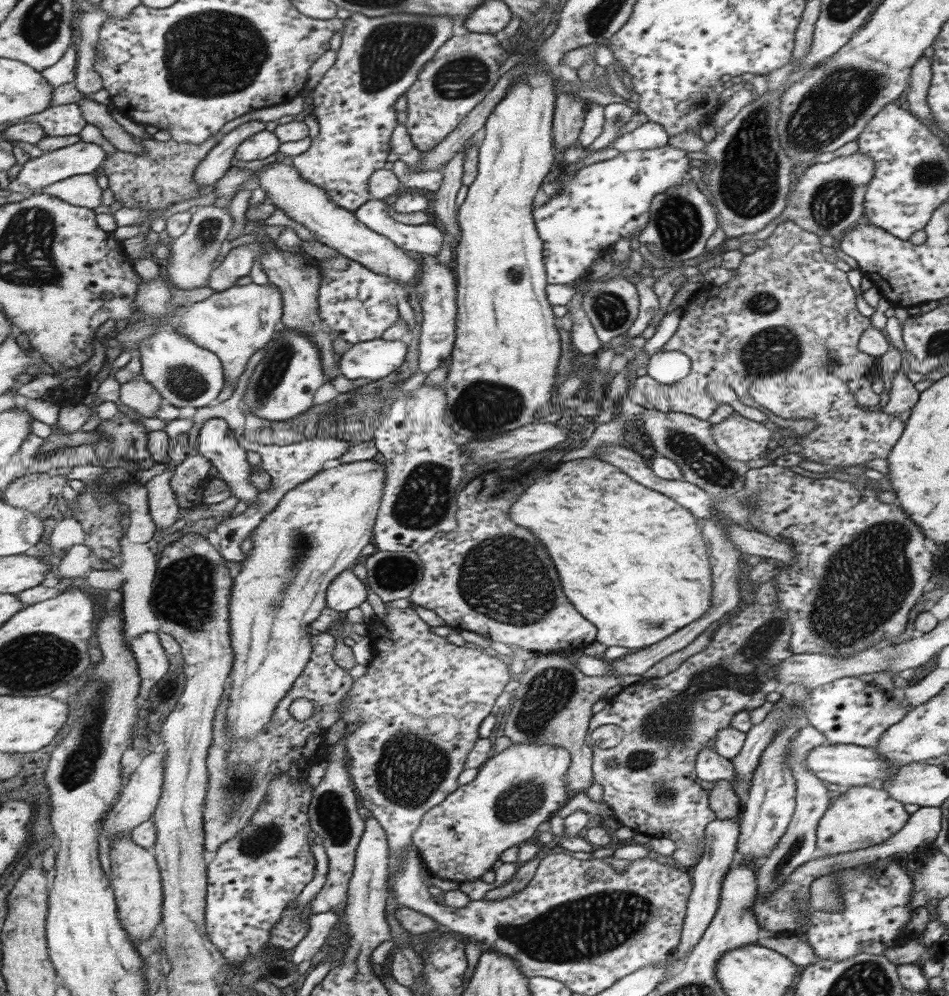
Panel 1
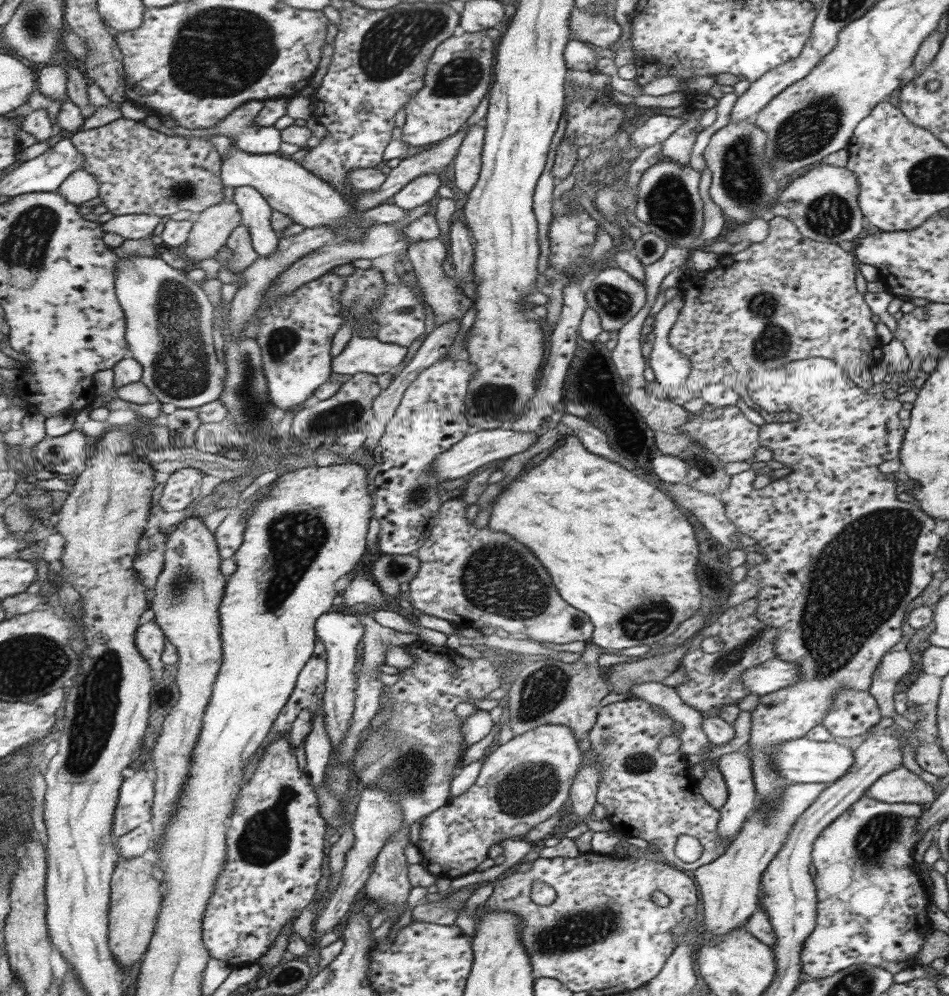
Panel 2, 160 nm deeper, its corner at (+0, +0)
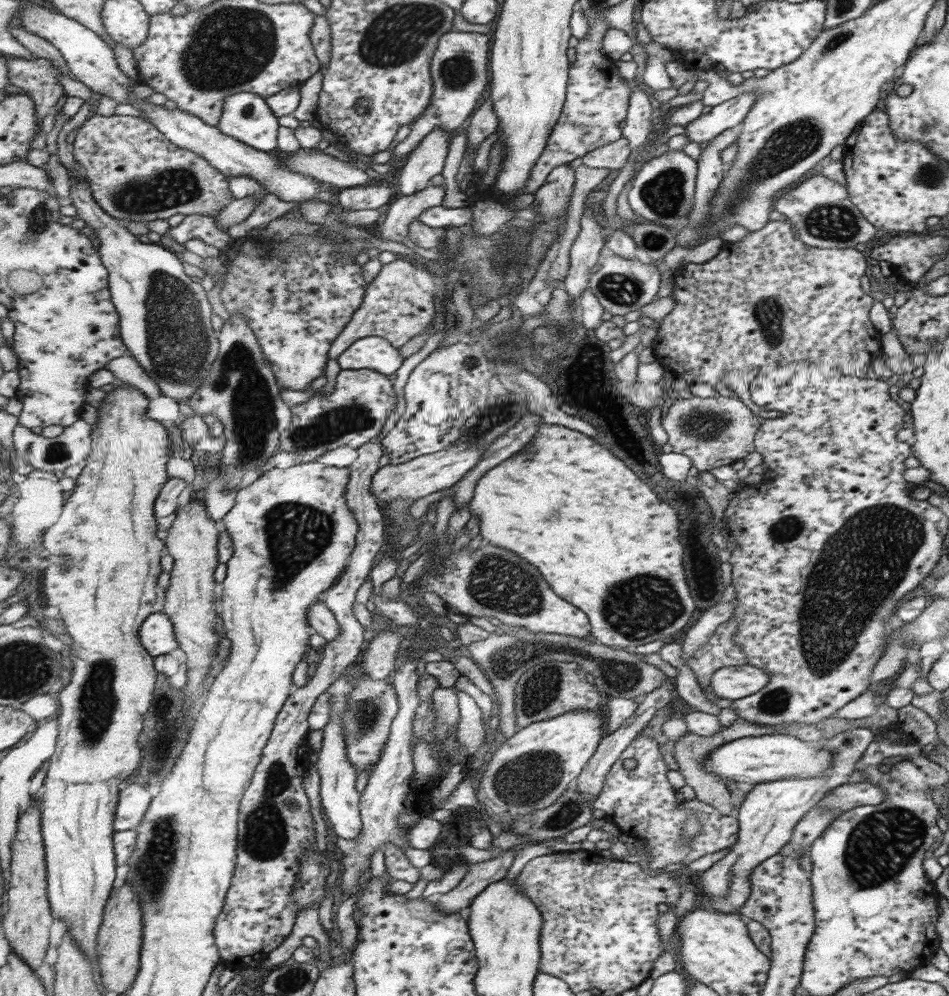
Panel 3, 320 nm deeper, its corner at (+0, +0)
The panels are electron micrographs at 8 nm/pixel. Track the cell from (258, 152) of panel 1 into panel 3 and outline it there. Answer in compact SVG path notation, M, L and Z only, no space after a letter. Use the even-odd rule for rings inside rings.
M239 92L230 94L226 100L222 120L218 127L229 136L246 142L249 146L255 147L263 152L271 152L277 148L277 134L279 134L279 117L271 110L267 99L254 92Z

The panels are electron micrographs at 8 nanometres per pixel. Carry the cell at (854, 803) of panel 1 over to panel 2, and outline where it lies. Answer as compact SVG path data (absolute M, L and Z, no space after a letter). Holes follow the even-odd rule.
M863 795L847 808L842 815L840 814L831 824L828 824L813 841L810 862L815 867L815 876L813 876L812 881L816 888L816 920L813 931L803 941L801 951L799 951L801 971L805 972L809 978L815 980L827 978L835 974L835 971L843 970L851 965L878 966L891 974L895 974L897 971L904 969L905 964L909 964L909 960L915 957L915 953L919 952L925 935L930 934L933 930L927 917L927 911L925 911L929 896L920 878L921 870L917 868L917 862L913 858L915 845L920 840L920 834L916 829L918 828L917 818L922 811L920 804L885 803L872 800L872 798Z

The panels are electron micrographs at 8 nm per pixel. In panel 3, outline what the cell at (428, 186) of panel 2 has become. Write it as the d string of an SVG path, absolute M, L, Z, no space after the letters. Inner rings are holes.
M435 129L417 149L406 156L398 175L401 195L424 191L431 185L431 176L439 176L443 172L443 162L450 144L448 133L445 129Z

